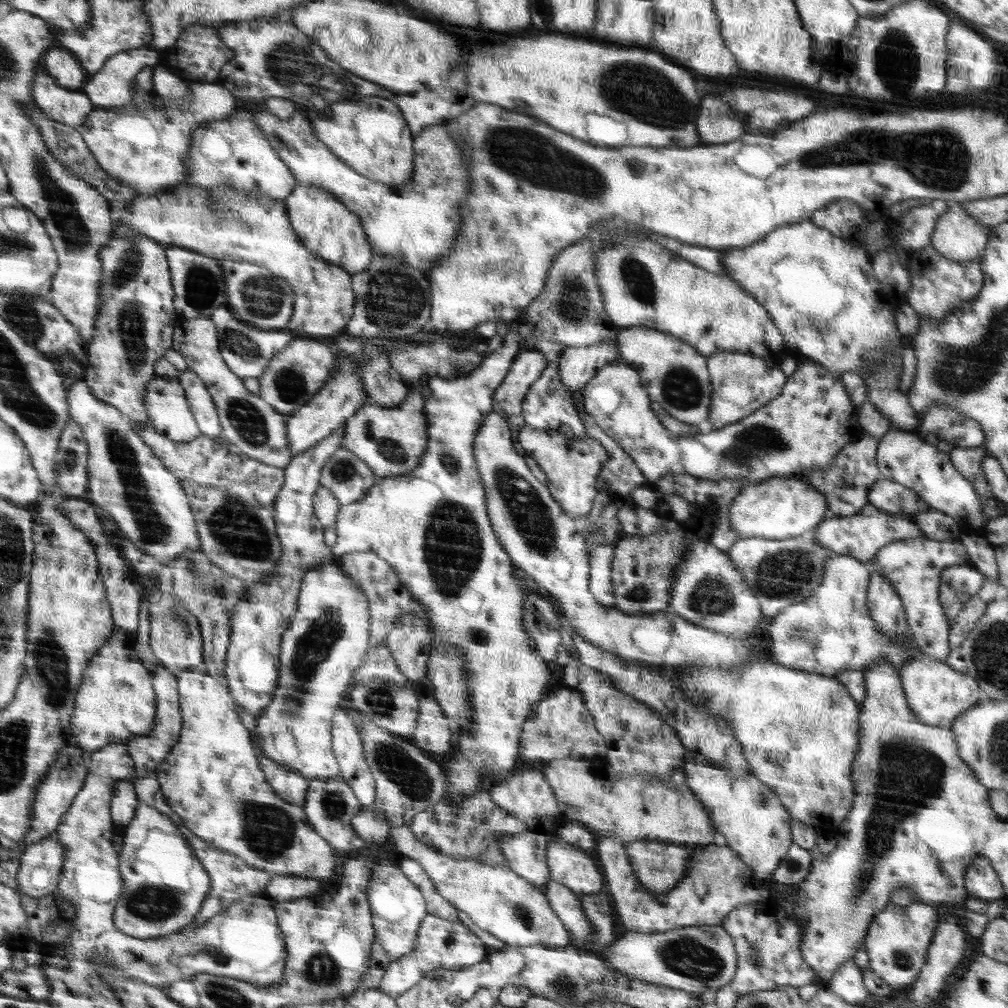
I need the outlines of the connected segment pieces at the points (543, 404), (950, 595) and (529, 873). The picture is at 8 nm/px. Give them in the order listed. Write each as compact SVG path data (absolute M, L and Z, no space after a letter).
M544 337L539 338L534 348L538 349L540 353L547 355L550 363L546 369L543 370L542 376L535 384L532 384L530 392L527 393L526 400L523 402L523 418L527 422L527 426L536 430L556 430L561 434L566 434L572 437L573 440L581 440L584 436L584 422L576 412L576 406L572 402L572 394L566 383L563 382L562 375L559 373L559 357L562 356L565 346L558 341L548 341Z
M954 565L943 570L939 598L950 623L954 623L967 602L982 588L985 580L983 573L972 565Z
M531 831L504 834L498 840L507 867L522 875L528 882L534 882L542 890L551 881L547 863L547 841L548 835Z

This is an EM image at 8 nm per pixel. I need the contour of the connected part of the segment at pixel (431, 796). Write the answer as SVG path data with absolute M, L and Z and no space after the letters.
M362 718L359 736L364 746L366 764L375 780L373 805L380 809L391 827L410 827L419 813L438 805L444 793L448 792L447 774L442 763L426 758L420 747L406 742L404 737L386 730L375 722Z

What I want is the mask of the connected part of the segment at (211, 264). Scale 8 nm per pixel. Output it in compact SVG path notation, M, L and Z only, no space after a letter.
M181 246L167 247L167 255L171 262L173 282L177 294L176 308L183 318L213 317L220 306L228 305L227 278L223 266L217 258L196 252L194 248L188 250L188 248Z

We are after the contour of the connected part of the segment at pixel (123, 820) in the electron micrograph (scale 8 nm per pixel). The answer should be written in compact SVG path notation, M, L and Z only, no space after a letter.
M135 777L116 783L116 794L111 805L115 823L122 832L134 821L138 807L140 807L136 783L137 778Z

